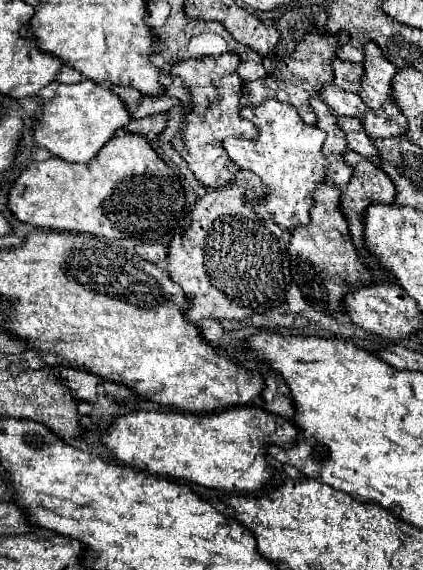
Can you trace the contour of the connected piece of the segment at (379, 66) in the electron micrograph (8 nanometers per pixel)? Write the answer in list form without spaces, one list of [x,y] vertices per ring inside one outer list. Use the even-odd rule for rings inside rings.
[[[373,41],[365,43],[363,53],[365,53],[365,59],[363,59],[365,71],[361,79],[361,91],[357,95],[367,107],[377,109],[381,107],[381,103],[391,99],[391,79],[393,79],[395,67],[383,57],[381,49]]]

